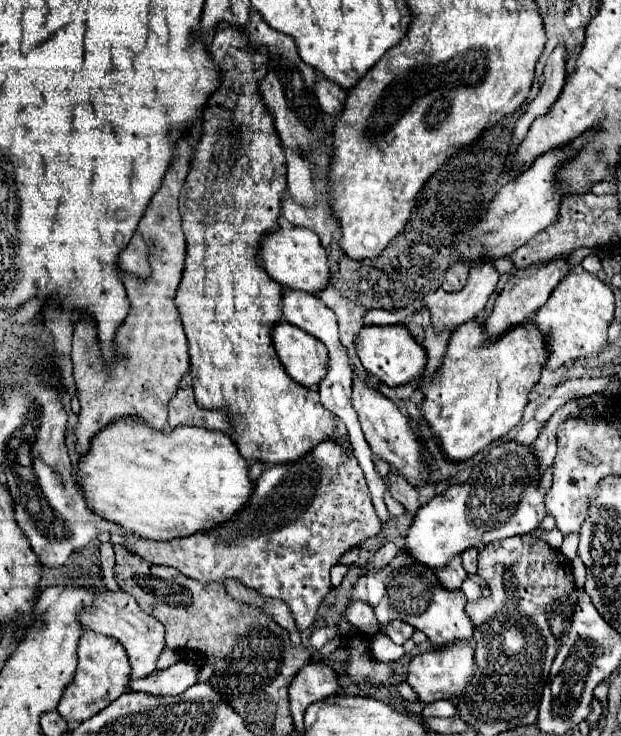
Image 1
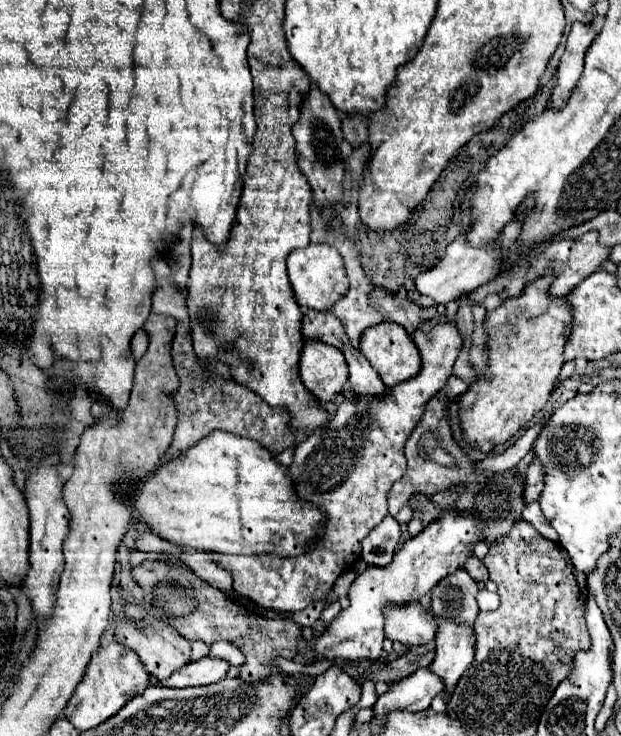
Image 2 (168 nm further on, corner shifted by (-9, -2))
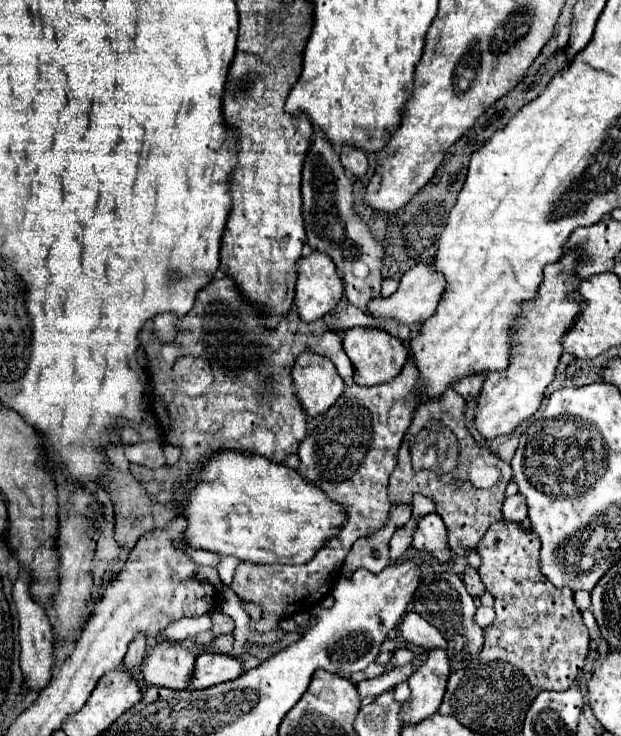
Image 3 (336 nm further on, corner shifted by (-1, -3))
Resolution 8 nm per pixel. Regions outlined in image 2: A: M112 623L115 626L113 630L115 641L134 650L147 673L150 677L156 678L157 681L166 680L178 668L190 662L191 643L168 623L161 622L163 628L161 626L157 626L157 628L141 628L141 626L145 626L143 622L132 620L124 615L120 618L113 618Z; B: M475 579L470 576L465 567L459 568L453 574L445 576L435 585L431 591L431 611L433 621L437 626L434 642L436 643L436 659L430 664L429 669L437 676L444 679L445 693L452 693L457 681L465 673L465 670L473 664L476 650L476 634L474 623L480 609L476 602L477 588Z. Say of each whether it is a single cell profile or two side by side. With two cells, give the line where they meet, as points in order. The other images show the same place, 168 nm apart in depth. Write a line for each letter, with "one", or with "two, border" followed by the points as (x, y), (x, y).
A: one
B: two, border (433, 615), (437, 614), (455, 622), (466, 622), (473, 625)

